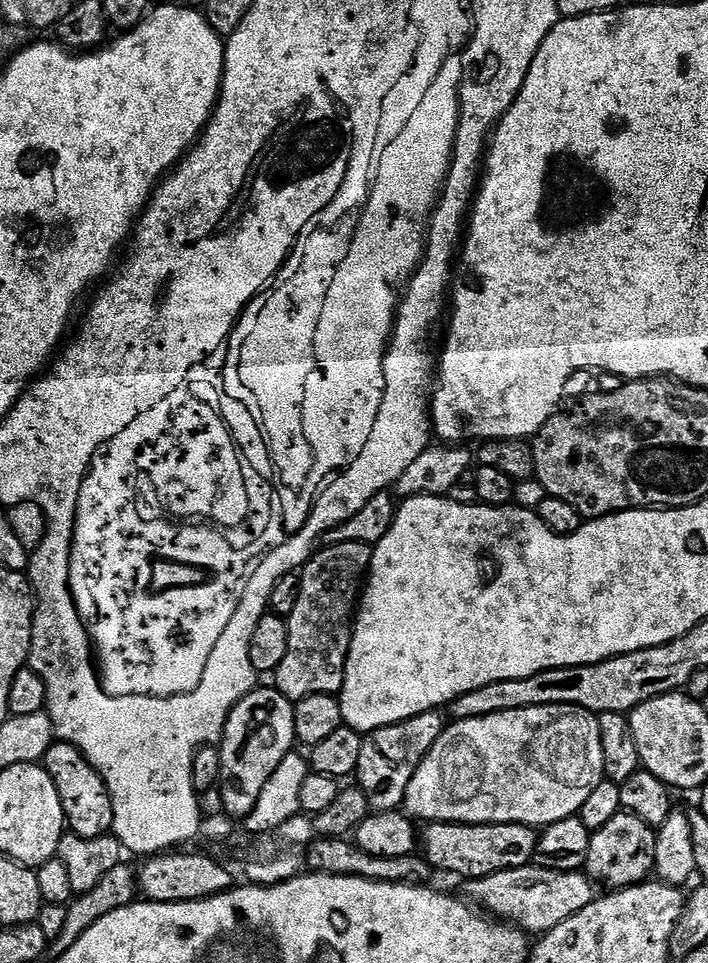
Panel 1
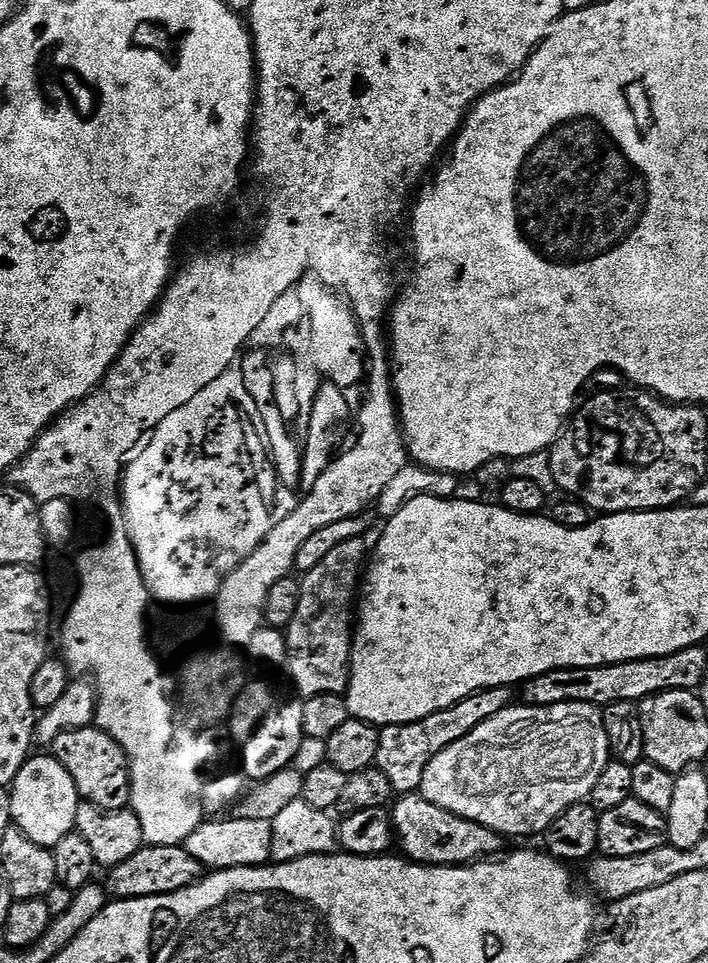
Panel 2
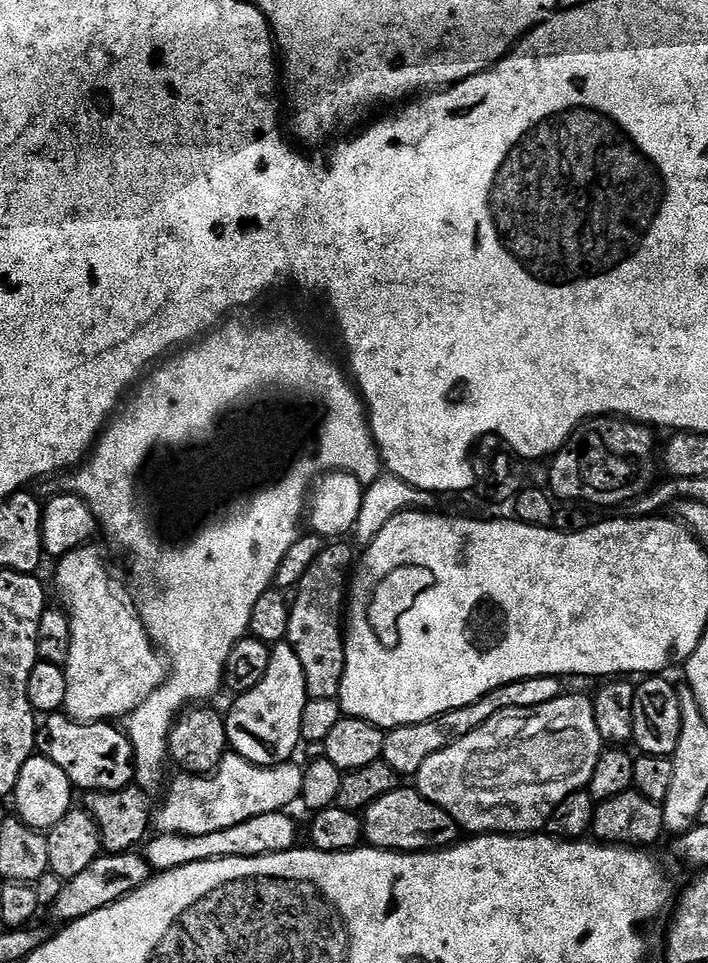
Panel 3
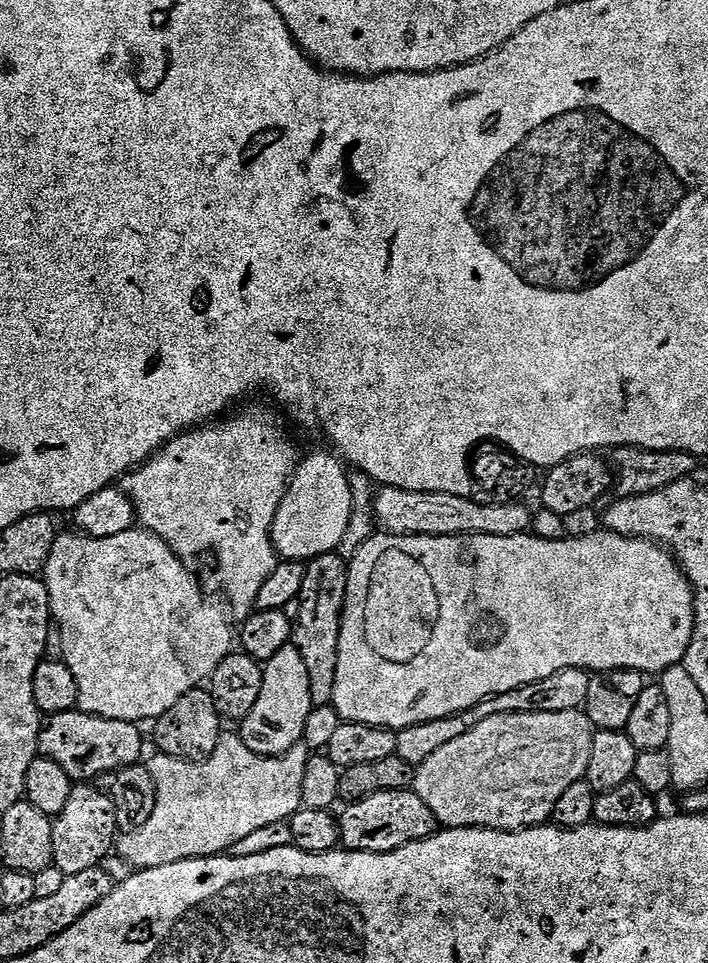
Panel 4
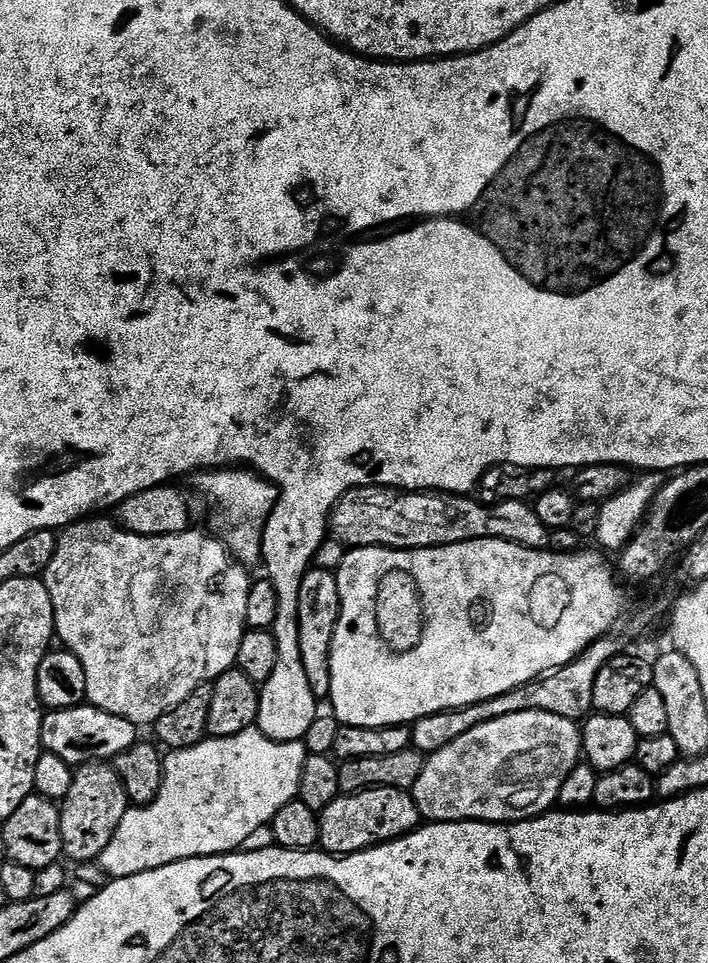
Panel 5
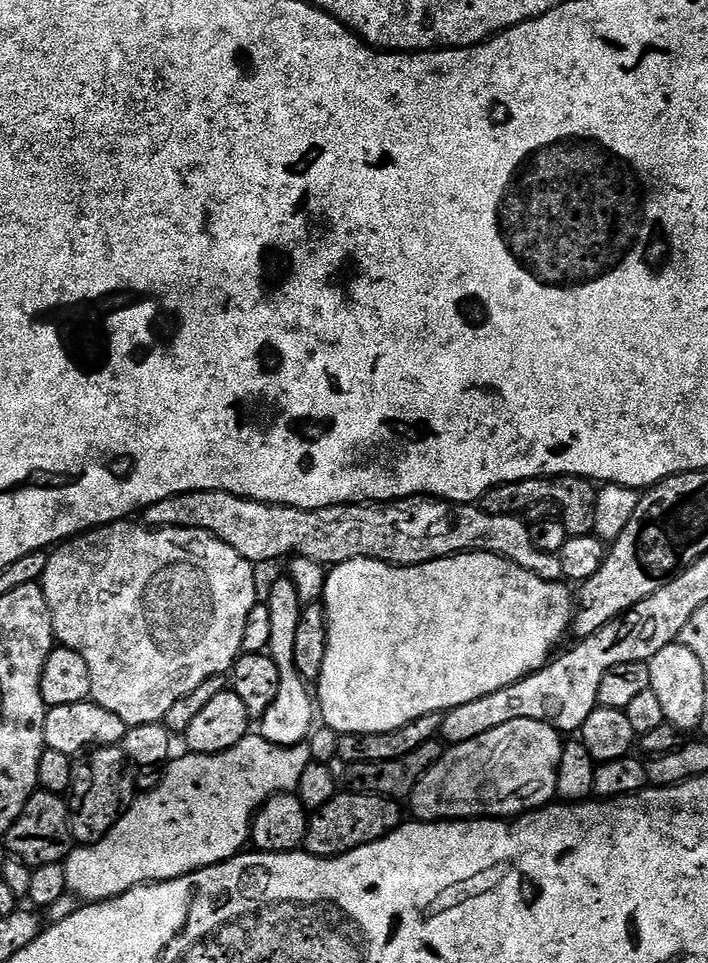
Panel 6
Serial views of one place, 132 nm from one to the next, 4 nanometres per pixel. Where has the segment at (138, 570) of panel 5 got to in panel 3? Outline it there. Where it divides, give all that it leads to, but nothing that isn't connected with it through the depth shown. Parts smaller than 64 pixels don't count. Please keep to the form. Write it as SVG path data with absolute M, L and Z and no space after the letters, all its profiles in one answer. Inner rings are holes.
M93 546L76 548L59 557L56 568L56 584L68 603L68 628L72 637L68 640L68 661L63 661L62 667L68 685L66 686L66 702L63 711L71 720L78 720L82 724L95 724L97 722L112 722L120 716L127 717L134 711L154 690L161 688L166 679L166 660L158 651L152 639L144 628L135 603L123 600L116 593L112 585L112 576L104 565L104 556Z

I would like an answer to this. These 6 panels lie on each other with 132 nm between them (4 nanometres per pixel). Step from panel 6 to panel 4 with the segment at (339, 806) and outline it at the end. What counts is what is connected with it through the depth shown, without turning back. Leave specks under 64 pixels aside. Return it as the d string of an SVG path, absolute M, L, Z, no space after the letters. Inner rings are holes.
M386 790L378 794L370 794L361 800L353 800L347 805L344 813L339 813L340 843L349 852L393 852L399 848L405 848L419 840L425 840L436 835L438 825L434 818L434 810L418 798L414 790L403 792L402 790Z

